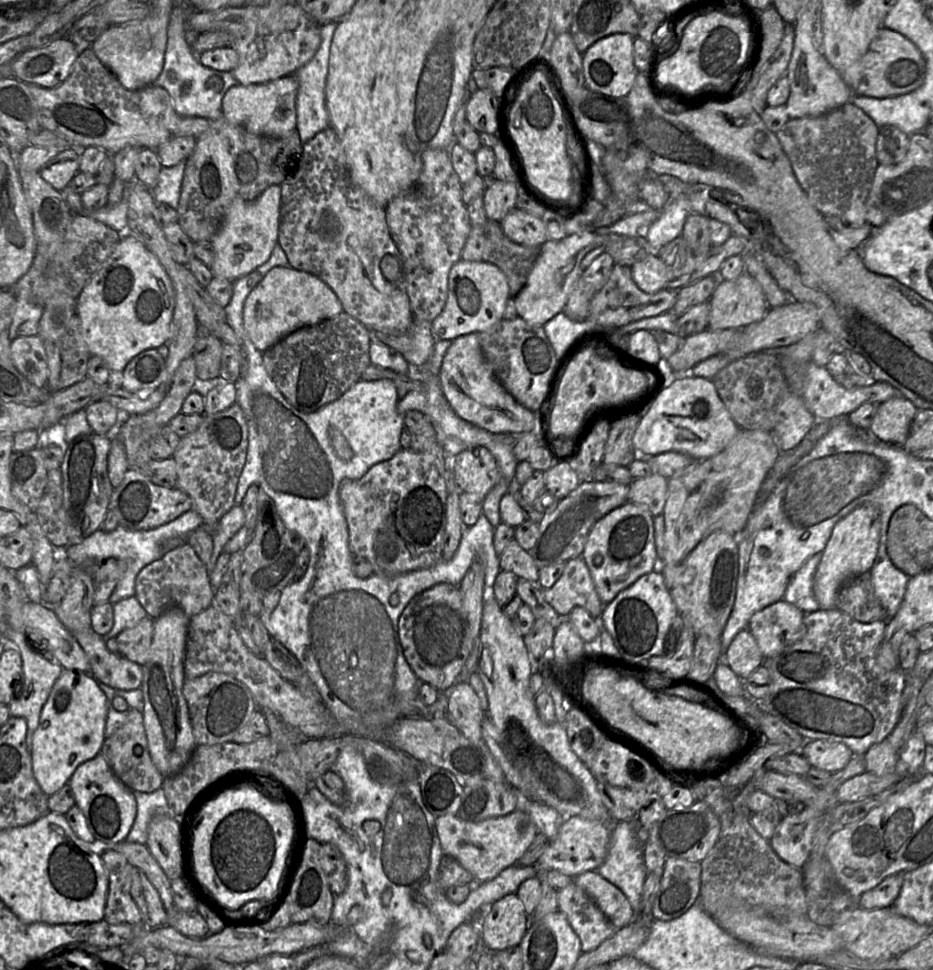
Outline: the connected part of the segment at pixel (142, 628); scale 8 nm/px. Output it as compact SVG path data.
M148 616L140 620L136 626L121 631L116 636L118 653L143 666L149 658L154 620Z

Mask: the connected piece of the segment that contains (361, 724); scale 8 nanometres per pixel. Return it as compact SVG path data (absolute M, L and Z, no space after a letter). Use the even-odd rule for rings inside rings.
M276 243L273 251L268 258L266 262L264 262L262 265L258 266L256 269L254 269L252 272L249 274L238 278L233 282L233 291L232 291L232 297L230 299L230 302L228 303L227 306L224 307L225 313L226 313L226 323L233 329L235 334L242 340L243 342L243 353L245 356L245 368L243 368L243 355L242 355L242 374L239 376L237 381L235 382L235 388L236 388L236 403L241 407L245 419L247 421L248 425L248 449L247 449L247 455L246 455L246 461L245 465L242 469L242 472L239 476L238 484L237 484L237 490L234 498L234 503L235 505L241 505L244 496L249 488L249 486L255 484L257 485L260 489L262 489L267 496L269 496L276 507L276 510L281 517L283 523L285 526L298 534L300 537L305 542L305 547L309 549L310 552L310 561L308 568L306 570L305 575L298 580L292 581L289 585L287 585L283 591L281 592L281 598L280 601L277 605L277 607L273 610L273 612L268 616L266 619L266 628L270 632L270 634L277 640L279 641L286 649L288 649L298 660L304 671L307 673L309 676L310 680L313 682L315 685L318 693L320 694L320 697L326 707L329 709L331 714L335 717L335 719L339 722L341 726L344 727L346 733L350 732L351 730L355 730L357 728L368 728L368 729L385 729L389 727L391 724L393 724L395 721L397 721L400 718L400 712L399 712L399 702L403 698L403 700L413 700L418 697L418 689L421 685L421 681L417 678L417 676L414 674L412 669L410 668L409 664L407 663L404 654L403 654L403 649L399 640L399 634L398 634L398 621L399 618L407 606L407 604L418 594L421 592L435 586L438 584L442 583L447 583L451 584L454 586L459 586L459 584L462 582L464 576L466 575L467 571L470 569L472 563L474 561L481 561L484 567L484 589L486 594L492 595L492 588L494 585L494 582L496 580L496 577L498 573L501 571L500 566L499 566L499 558L497 554L495 553L494 546L493 546L493 537L494 537L494 530L495 528L502 523L501 518L500 518L500 513L499 513L499 506L500 506L500 501L502 497L508 493L508 489L510 484L515 481L515 471L516 467L518 464L518 461L513 453L513 444L505 444L502 441L497 439L496 434L499 433L491 433L485 429L482 429L472 423L469 423L468 421L462 419L459 417L451 405L449 404L448 400L446 399L441 383L440 383L440 369L442 365L442 361L444 359L444 356L446 354L446 351L448 348L451 346L453 340L437 340L434 346L434 351L429 359L429 361L424 365L424 367L421 367L418 371L415 371L411 368L411 365L409 362L404 358L404 356L397 352L396 350L390 348L386 344L374 340L373 335L372 335L372 342L370 345L370 360L372 365L376 365L382 368L390 369L394 371L395 373L402 374L405 376L408 376L410 379L418 379L420 380L423 385L424 385L424 393L420 392L408 392L404 397L399 397L397 387L395 385L395 382L391 379L383 378L383 379L378 379L378 380L360 380L356 384L354 384L350 389L348 389L340 398L337 400L328 403L321 408L319 408L317 411L312 412L312 413L304 413L296 409L294 406L292 406L289 401L285 398L285 396L280 392L276 384L273 382L271 377L266 371L266 368L263 364L263 355L261 351L259 351L253 342L251 341L250 337L248 336L244 324L243 324L243 306L244 302L247 298L247 296L250 294L250 292L257 286L257 284L264 278L264 276L267 274L269 270L271 270L273 267L287 267L289 266L289 262L287 259L287 256L282 249L282 247ZM409 410L419 410L420 412L424 413L431 421L432 423L441 429L444 434L447 436L445 440L443 441L442 447L449 459L454 458L457 454L462 452L463 450L469 448L469 447L475 447L475 446L483 446L486 447L492 455L495 457L499 472L500 472L500 480L498 483L490 490L490 492L486 495L485 499L482 502L482 514L478 518L478 521L476 522L475 525L465 528L458 546L458 549L453 556L453 558L450 561L442 561L440 560L438 563L436 563L434 566L427 568L427 569L422 569L422 570L416 570L416 571L411 571L408 573L404 574L399 574L393 577L384 577L381 575L377 574L372 574L368 578L361 579L357 577L354 572L353 572L353 554L351 553L349 549L349 532L348 532L348 526L347 526L347 521L342 509L342 505L340 502L340 497L339 497L339 489L343 481L345 480L358 480L362 478L368 470L375 464L379 462L383 462L386 460L389 460L392 458L400 449L402 449L401 443L400 443L400 435L405 427L404 425L404 418L403 415L409 411ZM330 428L337 428L340 430L340 432L343 434L345 439L347 440L349 447L352 450L352 457L350 460L342 460L340 459L335 451L334 448L331 445L330 442L330 437L329 437L329 429Z

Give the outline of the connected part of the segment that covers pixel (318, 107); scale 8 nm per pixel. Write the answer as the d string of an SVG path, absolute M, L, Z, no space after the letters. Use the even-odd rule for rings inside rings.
M327 22L321 25L320 45L316 53L294 73L299 84L296 96L296 129L303 144L330 126L330 117L326 106L325 87L328 75L330 44L336 25L336 22Z

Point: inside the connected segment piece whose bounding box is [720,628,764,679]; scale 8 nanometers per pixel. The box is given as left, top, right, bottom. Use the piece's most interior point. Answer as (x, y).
(743, 656)

